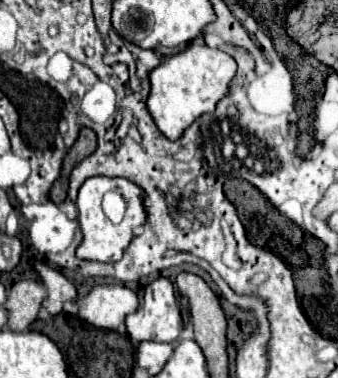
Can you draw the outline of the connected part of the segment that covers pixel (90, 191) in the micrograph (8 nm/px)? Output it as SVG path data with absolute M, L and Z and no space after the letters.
M89 177L77 195L77 209L79 209L79 225L83 231L83 243L77 249L79 259L101 261L101 263L115 263L123 257L125 249L133 241L133 229L145 225L147 211L143 205L145 193L137 183L123 179L123 177Z

